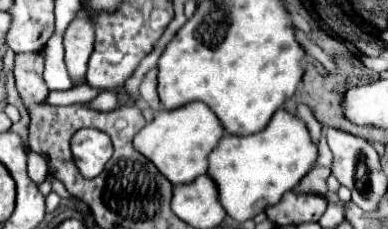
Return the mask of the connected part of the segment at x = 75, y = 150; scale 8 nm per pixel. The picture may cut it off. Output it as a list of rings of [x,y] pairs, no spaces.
[[[79,129],[71,139],[71,153],[79,173],[87,179],[93,179],[111,159],[113,145],[109,135],[99,129]]]

